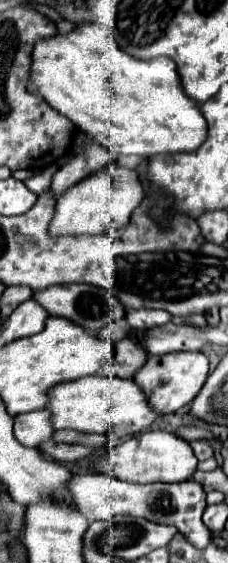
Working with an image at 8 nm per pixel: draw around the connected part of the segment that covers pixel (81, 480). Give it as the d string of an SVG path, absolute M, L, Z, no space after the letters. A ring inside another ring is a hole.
M88 473L74 475L68 483L76 505L80 511L92 519L108 521L114 515L134 515L144 517L162 525L176 525L178 531L194 545L208 547L208 539L212 539L210 531L202 523L202 513L206 507L206 493L196 481L180 481L180 483L152 483L152 485L128 485L124 481L112 479L110 475ZM114 483L114 487L112 487Z

